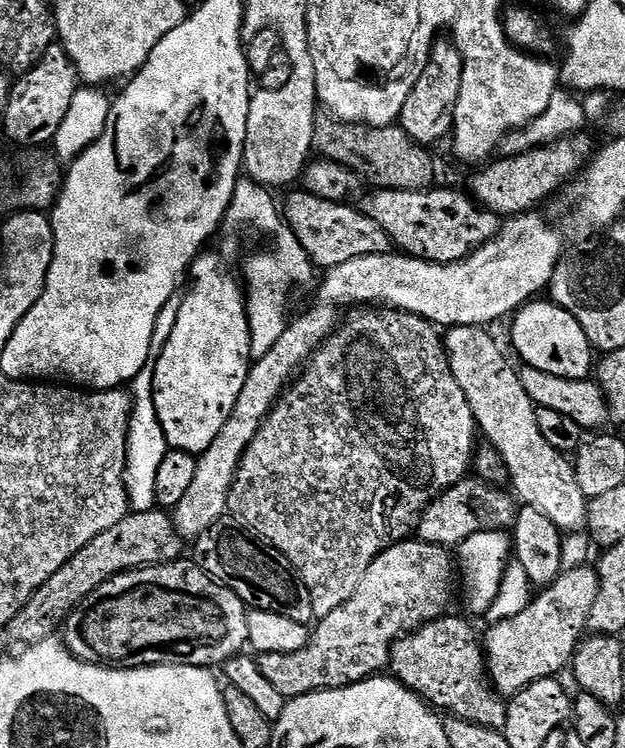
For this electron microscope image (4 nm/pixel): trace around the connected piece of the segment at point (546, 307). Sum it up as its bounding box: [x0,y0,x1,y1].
[512,298,594,380]

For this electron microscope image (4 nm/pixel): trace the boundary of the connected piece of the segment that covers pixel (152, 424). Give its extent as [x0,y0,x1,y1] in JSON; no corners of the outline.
[124,296,181,512]

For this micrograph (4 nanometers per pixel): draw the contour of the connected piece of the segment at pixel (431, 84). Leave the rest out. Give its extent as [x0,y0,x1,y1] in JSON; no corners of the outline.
[398,38,464,146]

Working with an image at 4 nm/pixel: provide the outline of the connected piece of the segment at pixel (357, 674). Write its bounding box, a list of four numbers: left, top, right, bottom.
[255,538,458,701]

